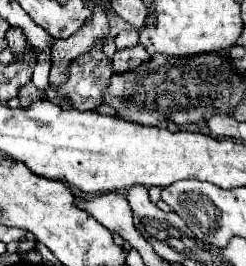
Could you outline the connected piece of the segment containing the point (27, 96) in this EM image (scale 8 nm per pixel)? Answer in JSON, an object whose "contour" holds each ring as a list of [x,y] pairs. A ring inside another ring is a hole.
{"contour":[[[96,43],[86,55],[82,55],[82,57],[78,57],[78,59],[72,61],[72,65],[70,65],[70,79],[60,89],[46,89],[42,93],[32,83],[24,85],[24,89],[18,93],[20,105],[26,107],[32,101],[38,101],[42,97],[50,99],[50,101],[60,101],[64,97],[70,97],[76,109],[96,109],[102,103],[102,91],[106,89],[110,75],[112,75],[112,61],[102,53],[102,43]]]}

